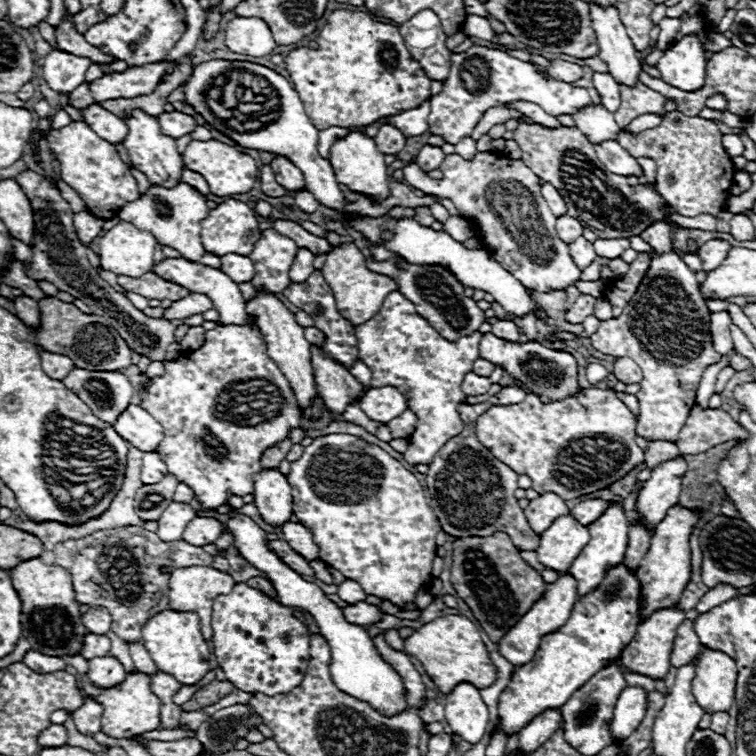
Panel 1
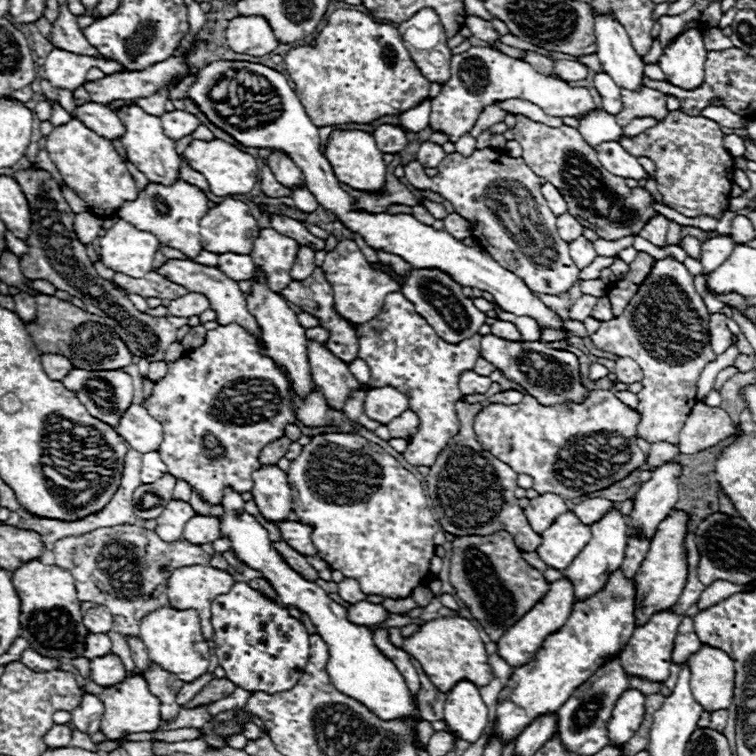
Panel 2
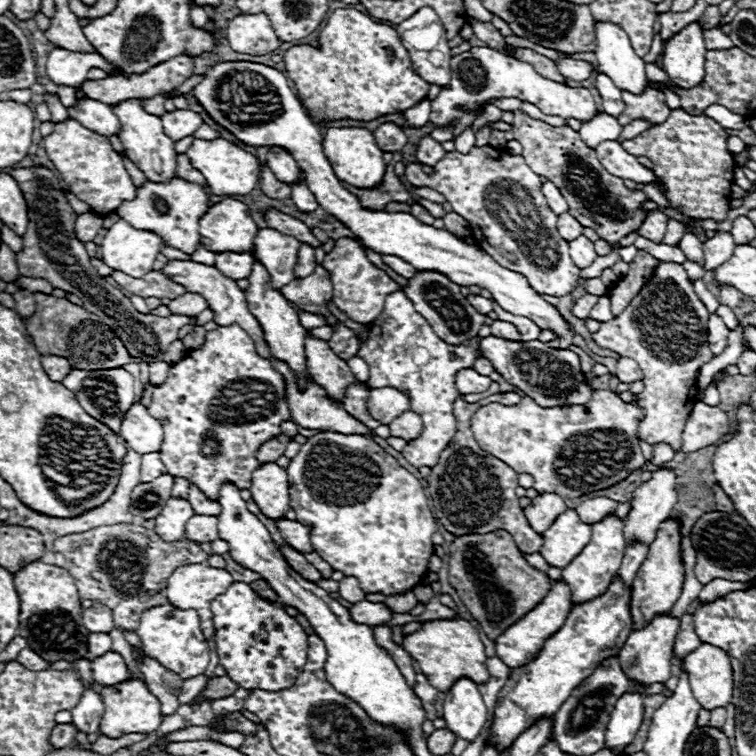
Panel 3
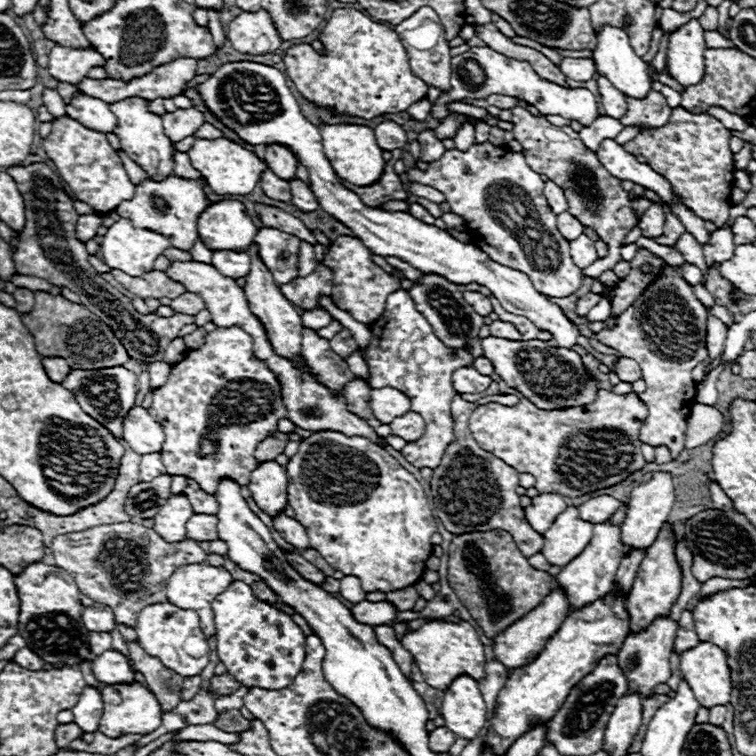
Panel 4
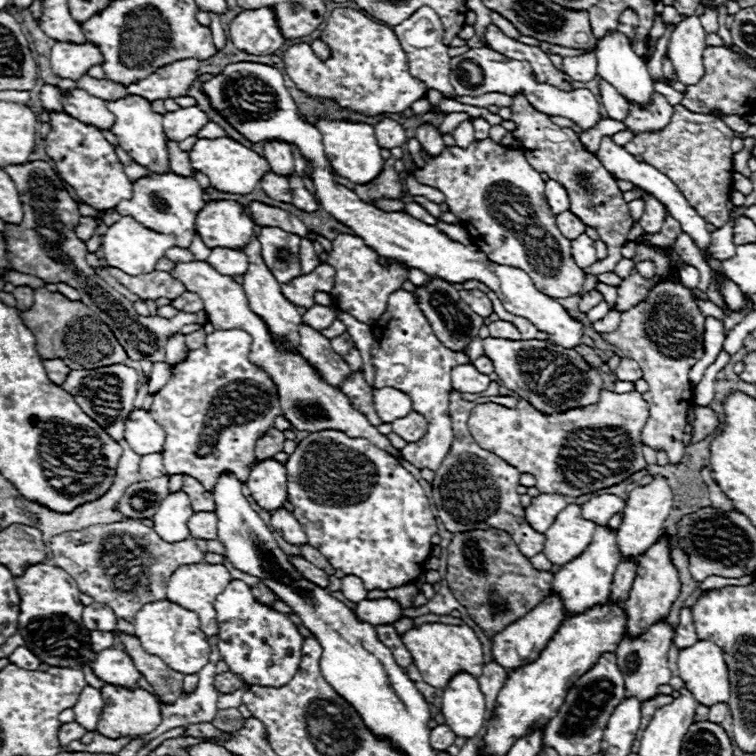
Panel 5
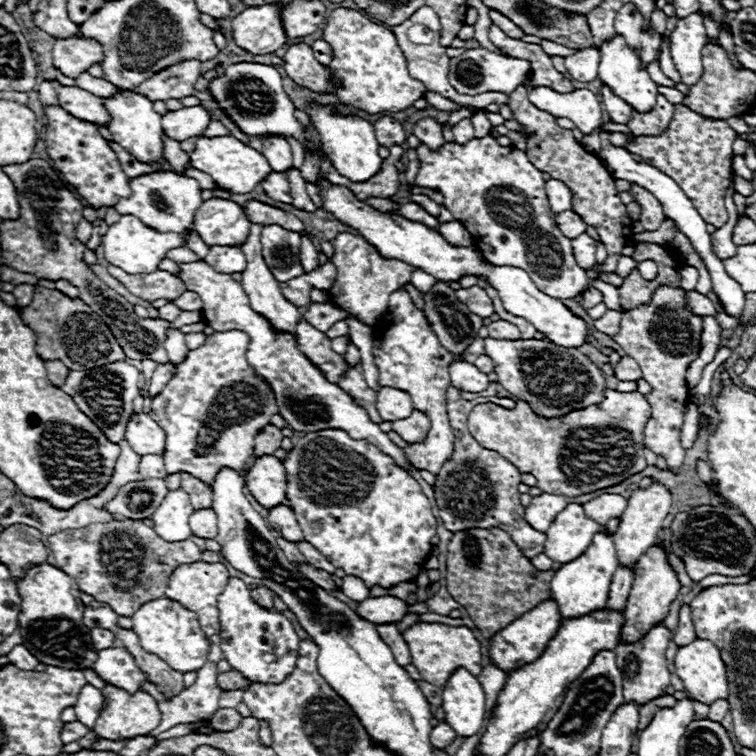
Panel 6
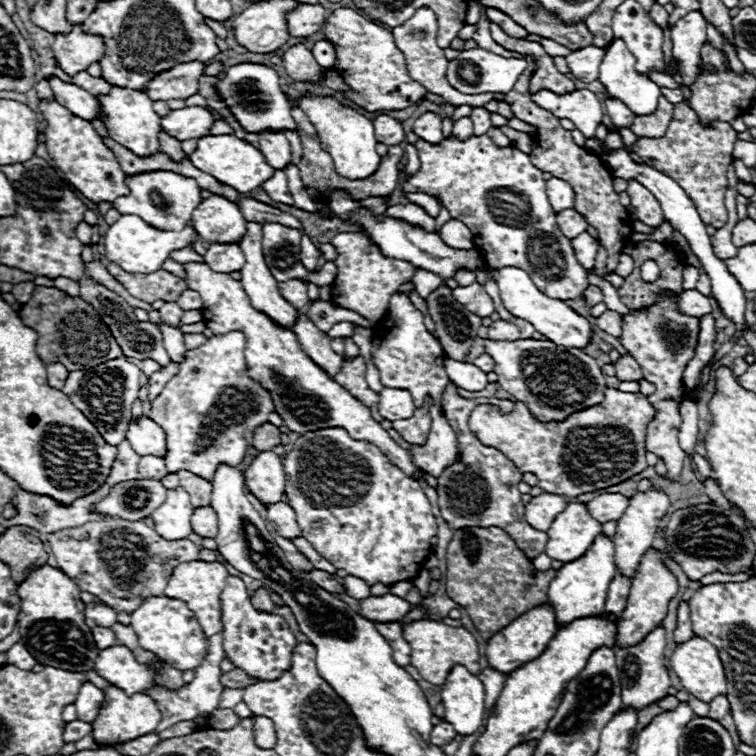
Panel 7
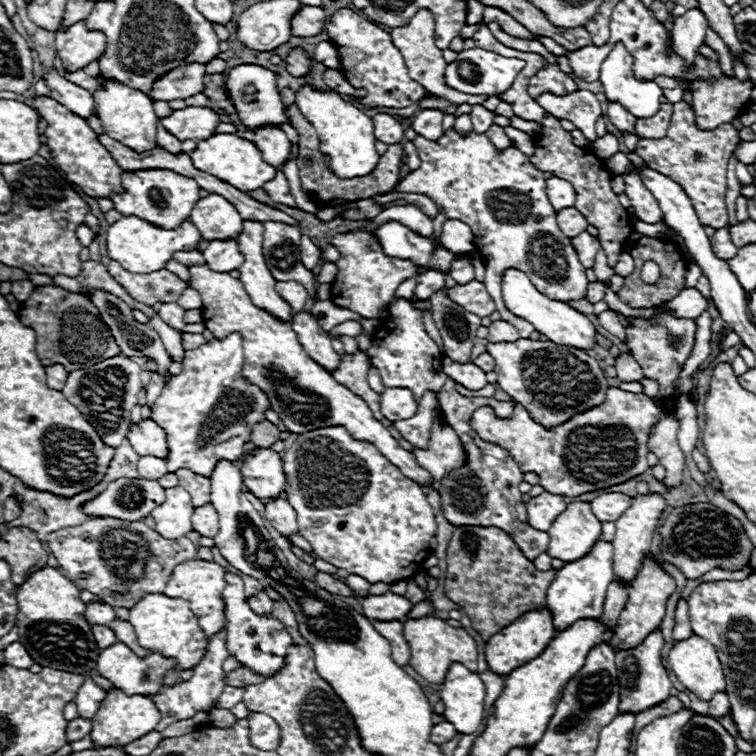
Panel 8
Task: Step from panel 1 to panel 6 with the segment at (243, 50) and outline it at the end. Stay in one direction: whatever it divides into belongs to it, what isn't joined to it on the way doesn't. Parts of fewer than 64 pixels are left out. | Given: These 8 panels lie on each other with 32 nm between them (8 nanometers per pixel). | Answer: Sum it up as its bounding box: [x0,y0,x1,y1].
[232,4,288,54]

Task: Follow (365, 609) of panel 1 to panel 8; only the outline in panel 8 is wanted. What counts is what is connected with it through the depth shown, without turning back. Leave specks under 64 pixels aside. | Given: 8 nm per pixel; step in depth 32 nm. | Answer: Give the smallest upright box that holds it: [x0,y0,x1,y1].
[362,592,412,620]

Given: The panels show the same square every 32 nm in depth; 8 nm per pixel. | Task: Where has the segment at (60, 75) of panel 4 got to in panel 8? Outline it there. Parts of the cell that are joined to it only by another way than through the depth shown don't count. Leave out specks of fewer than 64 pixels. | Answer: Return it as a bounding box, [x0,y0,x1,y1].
[56,20,106,70]

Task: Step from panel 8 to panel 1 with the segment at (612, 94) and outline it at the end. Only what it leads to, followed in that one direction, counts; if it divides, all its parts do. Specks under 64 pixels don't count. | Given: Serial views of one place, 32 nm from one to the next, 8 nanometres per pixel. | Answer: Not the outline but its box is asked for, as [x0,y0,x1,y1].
[590,2,642,88]

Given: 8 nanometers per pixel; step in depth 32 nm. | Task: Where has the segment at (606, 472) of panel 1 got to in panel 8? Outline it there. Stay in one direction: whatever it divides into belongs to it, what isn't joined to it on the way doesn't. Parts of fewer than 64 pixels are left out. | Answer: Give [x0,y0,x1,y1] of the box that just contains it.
[472,388,662,496]

